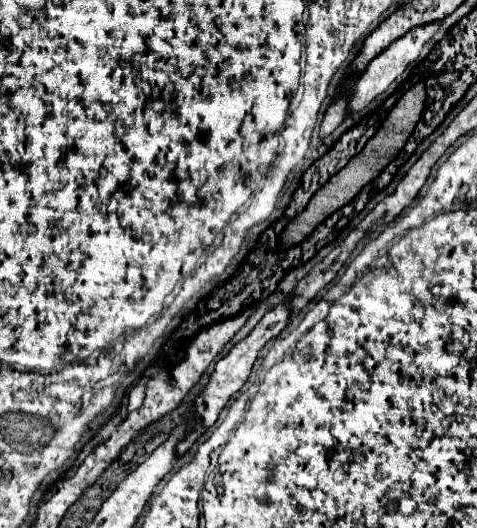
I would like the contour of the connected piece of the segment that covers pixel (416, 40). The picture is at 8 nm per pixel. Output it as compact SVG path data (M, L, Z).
M428 22L428 24L422 24L422 26L414 26L410 32L406 32L402 38L394 40L386 50L382 50L382 52L368 64L364 76L360 78L360 84L356 84L356 96L352 96L352 114L358 112L358 110L362 110L362 108L366 108L378 94L382 94L382 92L406 70L408 64L412 64L412 62L420 56L424 44L438 32L440 24L442 24L442 22Z

